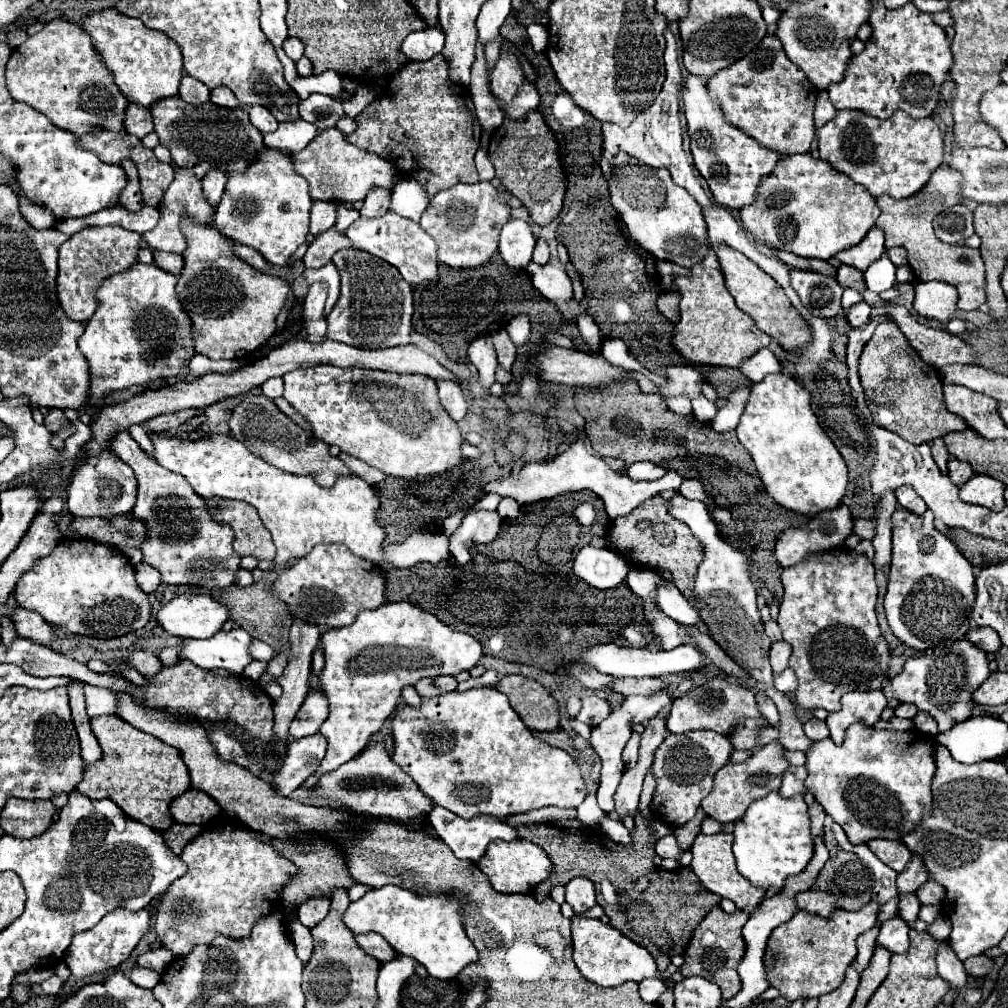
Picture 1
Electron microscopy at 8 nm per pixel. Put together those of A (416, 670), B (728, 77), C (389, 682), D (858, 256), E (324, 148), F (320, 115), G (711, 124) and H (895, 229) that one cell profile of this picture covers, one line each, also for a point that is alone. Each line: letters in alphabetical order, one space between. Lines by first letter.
A C
B
D
E
F
G
H

